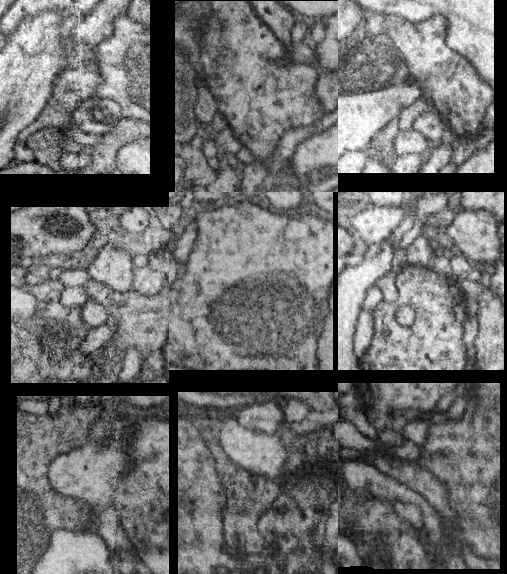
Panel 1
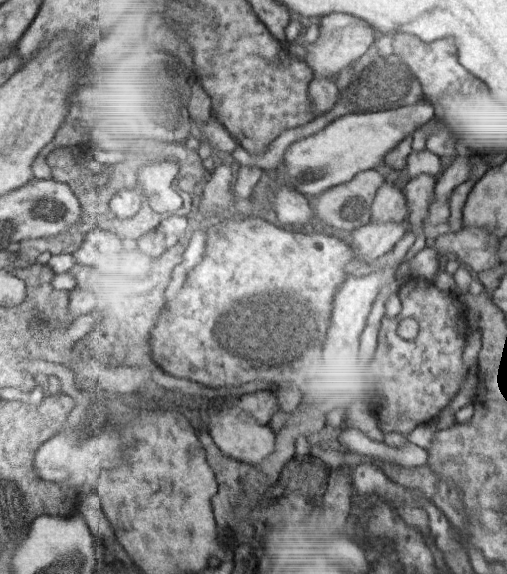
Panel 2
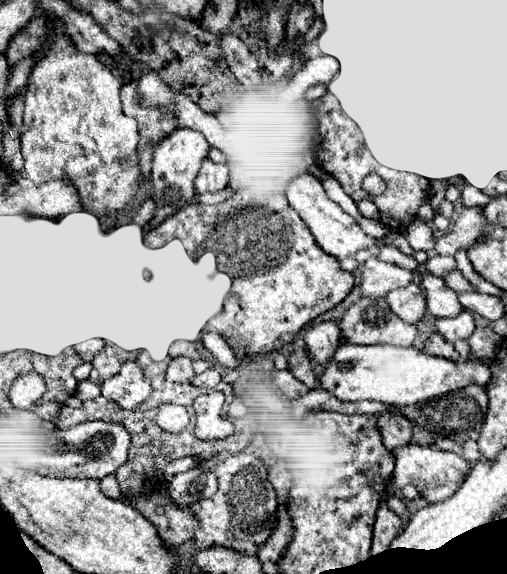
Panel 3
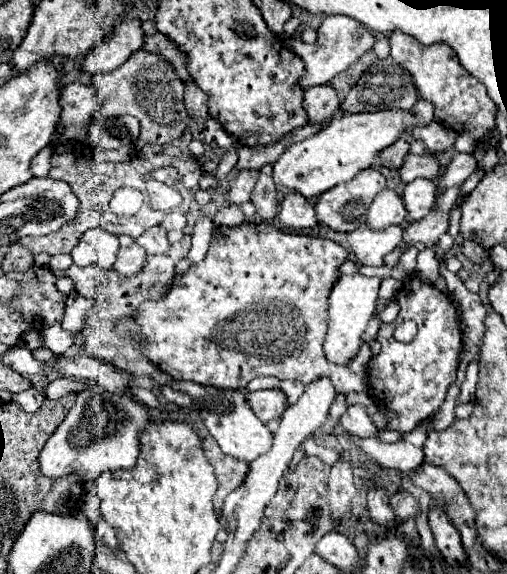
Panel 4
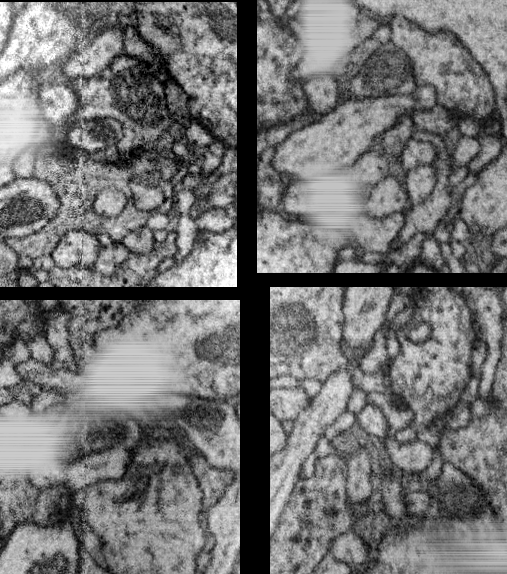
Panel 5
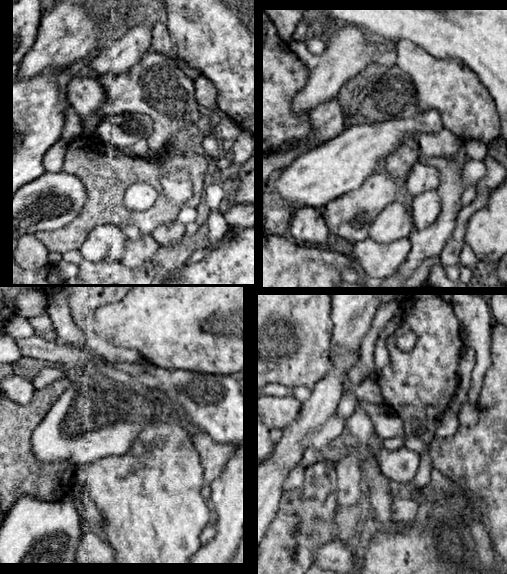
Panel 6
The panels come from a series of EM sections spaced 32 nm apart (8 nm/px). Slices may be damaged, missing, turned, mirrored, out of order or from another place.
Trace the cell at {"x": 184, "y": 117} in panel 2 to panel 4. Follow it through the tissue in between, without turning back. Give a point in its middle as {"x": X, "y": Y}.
{"x": 145, "y": 87}

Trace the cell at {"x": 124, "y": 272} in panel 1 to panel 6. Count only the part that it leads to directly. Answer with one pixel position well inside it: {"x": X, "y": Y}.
{"x": 98, "y": 242}

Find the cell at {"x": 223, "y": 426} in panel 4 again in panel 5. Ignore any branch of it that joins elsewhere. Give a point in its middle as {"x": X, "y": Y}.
{"x": 214, "y": 427}

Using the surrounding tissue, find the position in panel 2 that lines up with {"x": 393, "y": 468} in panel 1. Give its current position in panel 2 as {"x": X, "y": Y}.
{"x": 401, "y": 474}

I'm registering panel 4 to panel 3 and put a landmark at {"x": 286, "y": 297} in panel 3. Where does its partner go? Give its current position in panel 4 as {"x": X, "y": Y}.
{"x": 280, "y": 264}

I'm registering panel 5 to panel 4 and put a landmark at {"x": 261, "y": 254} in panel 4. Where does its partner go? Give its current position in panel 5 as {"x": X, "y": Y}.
{"x": 264, "y": 239}

